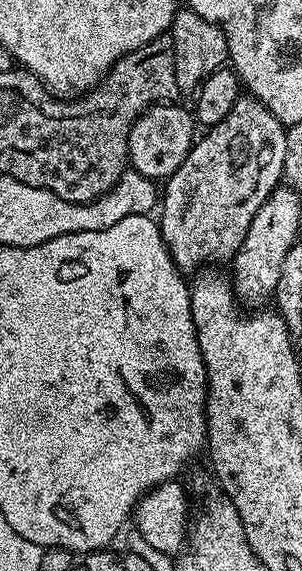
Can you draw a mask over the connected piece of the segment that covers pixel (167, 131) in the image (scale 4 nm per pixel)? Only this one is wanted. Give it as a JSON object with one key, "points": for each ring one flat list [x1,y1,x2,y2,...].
{"points":[[164,103,146,109,133,123,129,131,129,151,127,160,130,168,156,183,166,182,185,163,185,155,189,155,191,146,197,140,197,122,192,110,180,103]]}

